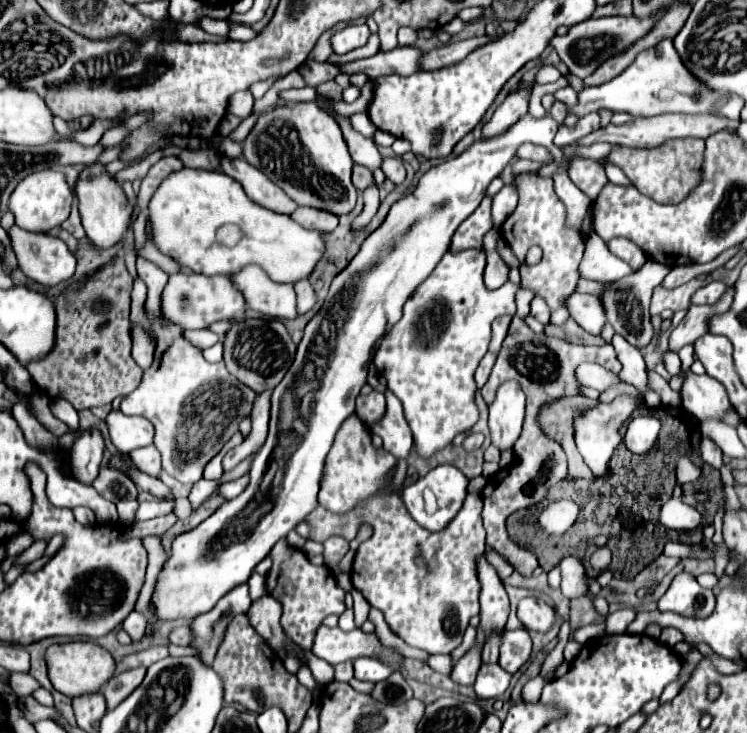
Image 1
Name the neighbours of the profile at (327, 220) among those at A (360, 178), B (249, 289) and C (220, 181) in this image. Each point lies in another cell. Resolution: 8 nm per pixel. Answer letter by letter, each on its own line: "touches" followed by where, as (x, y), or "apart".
A: apart
B: apart
C: touches (303, 226)

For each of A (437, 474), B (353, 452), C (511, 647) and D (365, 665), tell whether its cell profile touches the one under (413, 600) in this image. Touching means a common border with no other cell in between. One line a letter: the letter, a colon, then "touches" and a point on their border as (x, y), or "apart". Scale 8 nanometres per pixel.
A: touches (422, 526)
B: touches (361, 499)
C: apart
D: apart

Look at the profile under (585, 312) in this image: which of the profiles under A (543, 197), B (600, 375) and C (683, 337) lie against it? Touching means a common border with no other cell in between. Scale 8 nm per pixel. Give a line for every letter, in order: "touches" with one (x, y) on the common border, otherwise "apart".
A: touches (565, 303)
B: apart
C: apart

